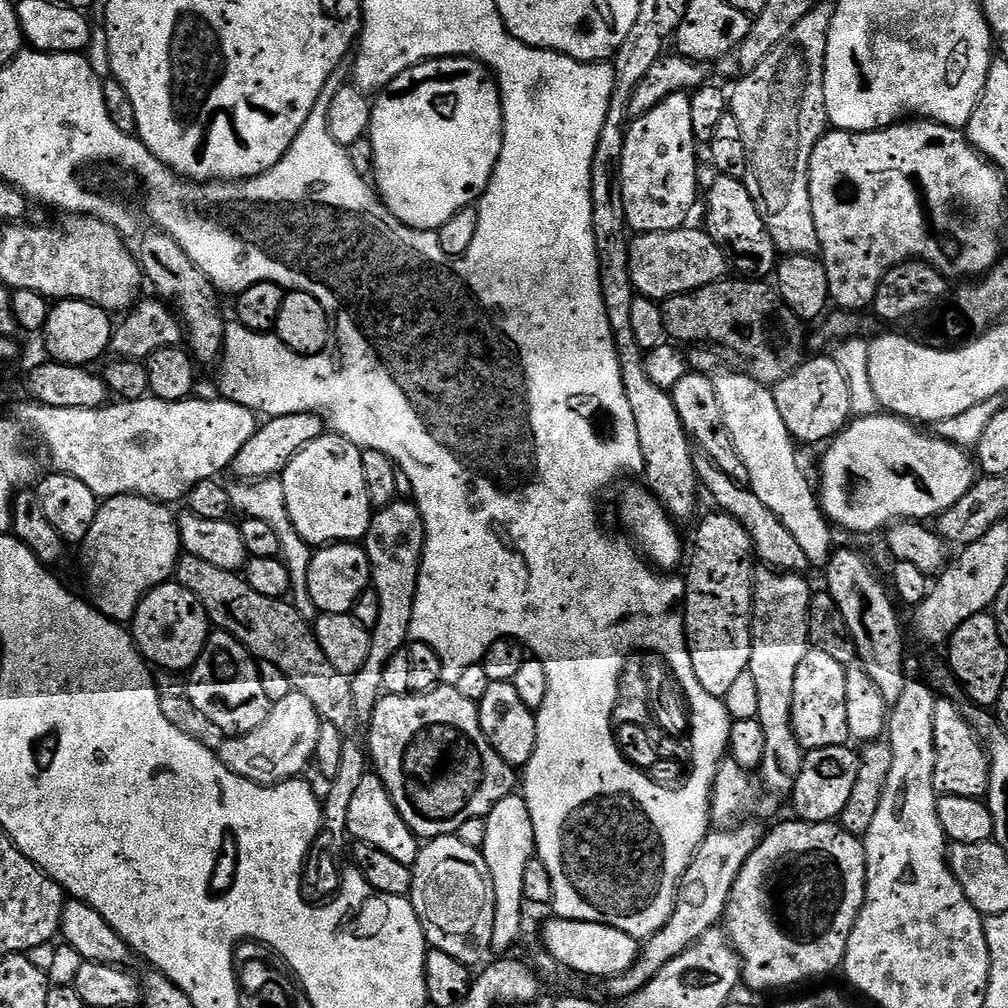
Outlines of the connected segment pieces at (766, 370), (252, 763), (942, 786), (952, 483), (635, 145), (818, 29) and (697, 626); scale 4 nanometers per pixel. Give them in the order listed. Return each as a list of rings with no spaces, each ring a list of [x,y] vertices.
[[[760,278],[732,279],[715,280],[712,284],[702,286],[698,290],[678,294],[663,301],[664,331],[673,341],[684,346],[715,346],[717,349],[725,348],[728,352],[737,352],[748,363],[747,371],[753,380],[757,380],[759,384],[775,386],[779,380],[786,378],[806,359],[805,321],[796,316],[794,310],[786,304],[771,283]]]
[[[293,690],[269,707],[266,722],[241,736],[228,736],[218,749],[218,755],[227,768],[256,780],[260,784],[271,784],[293,777],[290,769],[295,764],[304,764],[313,759],[318,746],[318,730],[321,718],[314,702],[306,694]]]
[[[947,698],[937,699],[934,706],[934,790],[940,796],[957,796],[958,798],[987,797],[990,782],[988,751],[980,740],[978,733],[970,726],[963,711]]]
[[[877,414],[875,416],[861,416],[853,419],[851,423],[845,427],[839,436],[835,437],[827,445],[828,453],[824,456],[824,461],[820,464],[820,484],[818,480],[818,499],[820,508],[824,511],[825,516],[837,529],[845,528],[848,532],[876,532],[887,529],[889,526],[901,520],[914,520],[917,522],[928,522],[933,518],[940,516],[946,510],[950,510],[950,506],[954,506],[954,502],[958,502],[958,498],[962,498],[962,494],[966,494],[970,490],[970,486],[976,483],[978,479],[977,469],[974,467],[974,460],[965,449],[958,447],[957,444],[950,443],[949,440],[943,440],[940,436],[933,434],[931,431],[919,432],[915,423],[909,422],[901,417],[891,414]]]
[[[675,92],[645,116],[637,116],[629,123],[626,146],[622,150],[620,189],[626,222],[633,233],[678,230],[689,223],[688,215],[696,204],[696,151],[694,126],[690,122],[690,95]]]
[[[817,3],[788,37],[758,62],[754,71],[739,77],[736,89],[730,92],[730,114],[738,118],[746,142],[744,185],[750,190],[750,198],[754,198],[754,206],[758,206],[758,214],[762,214],[762,222],[766,222],[770,238],[774,238],[777,253],[784,256],[816,256],[820,250],[818,226],[814,226],[814,210],[810,206],[808,167],[814,146],[829,127],[824,105],[824,59],[833,11],[831,3]]]
[[[712,510],[696,528],[696,553],[690,560],[691,556],[687,561],[686,595],[682,601],[690,662],[694,662],[694,675],[702,690],[722,698],[730,685],[747,672],[750,662],[754,587],[752,539],[738,518]]]

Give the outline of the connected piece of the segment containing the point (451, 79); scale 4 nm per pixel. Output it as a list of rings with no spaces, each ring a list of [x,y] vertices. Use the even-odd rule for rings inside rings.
[[[445,56],[442,60],[425,60],[422,64],[416,64],[410,70],[398,74],[394,82],[390,82],[386,90],[379,93],[380,97],[375,97],[372,105],[372,126],[370,129],[370,139],[376,167],[374,169],[374,187],[385,206],[398,218],[407,228],[417,228],[424,233],[431,233],[463,208],[473,207],[488,189],[488,183],[492,177],[494,166],[500,157],[502,142],[504,141],[504,107],[500,101],[500,86],[496,82],[495,76],[484,67],[478,60],[470,60],[466,56]]]

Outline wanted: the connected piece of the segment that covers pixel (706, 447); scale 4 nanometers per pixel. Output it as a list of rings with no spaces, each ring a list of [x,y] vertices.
[[[692,370],[670,391],[674,406],[678,410],[678,418],[682,418],[682,426],[699,451],[708,455],[724,474],[730,474],[734,482],[747,485],[746,465],[738,450],[734,450],[734,438],[730,438],[730,430],[726,430],[726,418],[722,414],[722,406],[718,406],[715,379],[711,375]]]

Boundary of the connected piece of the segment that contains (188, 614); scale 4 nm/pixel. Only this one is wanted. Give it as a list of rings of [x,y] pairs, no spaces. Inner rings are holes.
[[[165,582],[147,592],[130,621],[130,635],[149,665],[160,670],[191,670],[210,635],[210,621],[204,603],[190,589],[177,582]]]

